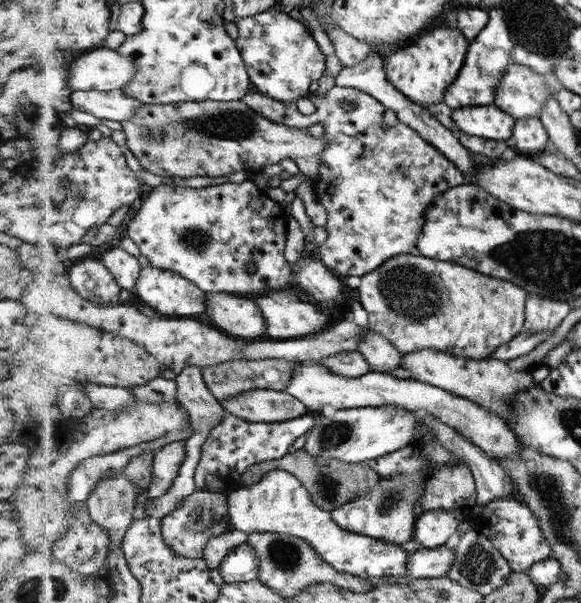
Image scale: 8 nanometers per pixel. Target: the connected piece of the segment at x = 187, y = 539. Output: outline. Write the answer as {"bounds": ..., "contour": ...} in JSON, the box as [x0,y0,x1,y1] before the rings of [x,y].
{"bounds":[163,491,237,559],"contour":[[[197,491],[190,495],[179,509],[171,512],[163,520],[164,535],[168,543],[179,555],[195,559],[205,557],[205,549],[213,537],[221,537],[237,529],[231,516],[231,500],[225,492]]]}

